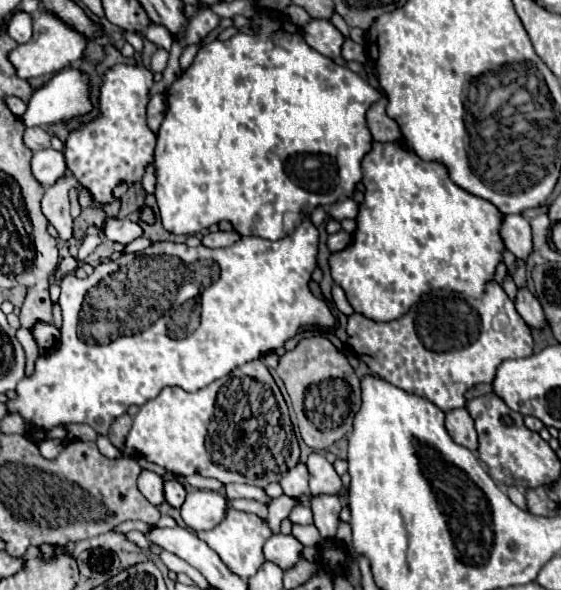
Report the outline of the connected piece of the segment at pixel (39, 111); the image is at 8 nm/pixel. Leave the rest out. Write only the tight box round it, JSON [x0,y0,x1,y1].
[22,66,92,126]

